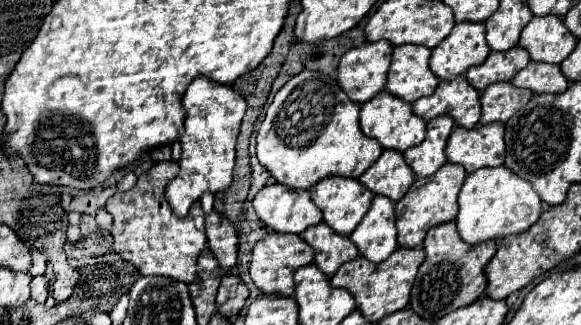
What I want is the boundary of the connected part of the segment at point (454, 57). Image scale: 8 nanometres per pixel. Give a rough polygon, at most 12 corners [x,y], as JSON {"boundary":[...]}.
{"boundary":[[458,22],[432,50],[430,70],[452,80],[490,54],[482,22]]}

